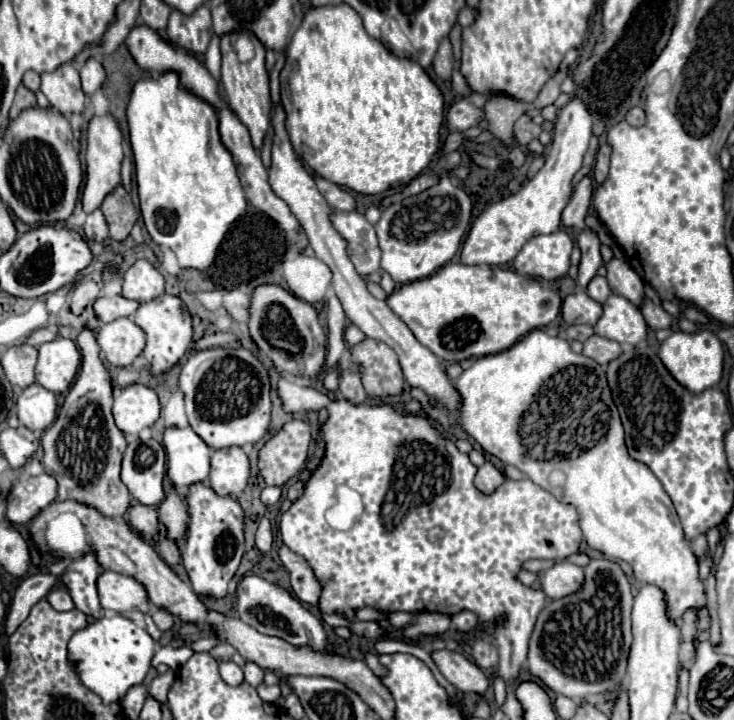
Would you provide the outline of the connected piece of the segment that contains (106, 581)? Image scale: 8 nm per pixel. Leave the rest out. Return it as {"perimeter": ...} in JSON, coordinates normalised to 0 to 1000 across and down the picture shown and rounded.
{"perimeter":[[[140,794],[132,806],[135,833],[143,847],[154,847],[159,853],[173,850],[195,850],[206,847],[203,828],[198,814],[178,800],[159,797],[159,794]]]}

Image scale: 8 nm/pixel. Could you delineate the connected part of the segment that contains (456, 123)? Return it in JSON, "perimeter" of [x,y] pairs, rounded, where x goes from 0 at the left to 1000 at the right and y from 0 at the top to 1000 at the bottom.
{"perimeter":[[[623,139],[620,144],[614,144],[609,156],[609,175],[612,181],[625,181],[625,183],[634,183],[644,175],[663,178],[663,164],[658,150],[650,150],[644,142]]]}

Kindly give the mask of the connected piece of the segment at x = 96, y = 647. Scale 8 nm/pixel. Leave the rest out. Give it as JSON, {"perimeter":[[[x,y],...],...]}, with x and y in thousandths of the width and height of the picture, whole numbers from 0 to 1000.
{"perimeter":[[[151,856],[129,861],[119,872],[102,878],[94,889],[94,914],[108,919],[105,933],[110,947],[121,958],[127,958],[143,978],[149,978],[165,975],[178,953],[195,947],[203,933],[211,900],[214,892],[203,883],[198,872],[181,867],[170,856]]]}

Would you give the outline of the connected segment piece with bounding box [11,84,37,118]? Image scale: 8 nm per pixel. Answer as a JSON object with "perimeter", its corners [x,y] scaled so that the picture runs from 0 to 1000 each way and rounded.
{"perimeter":[[[29,117],[29,119],[23,122],[23,133],[20,133],[20,142],[18,142],[18,150],[15,150],[15,164],[20,164],[29,153],[42,150],[42,147],[50,147],[48,131]]]}

